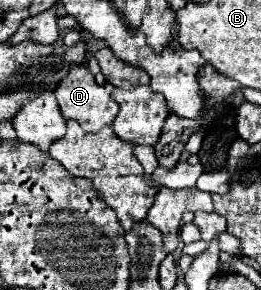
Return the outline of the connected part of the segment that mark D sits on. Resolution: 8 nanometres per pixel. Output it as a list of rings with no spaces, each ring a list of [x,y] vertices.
[[[74,65],[68,73],[68,77],[58,85],[58,89],[54,91],[60,113],[64,119],[74,119],[80,123],[80,127],[88,133],[96,133],[100,131],[104,125],[110,125],[116,119],[118,113],[118,103],[108,95],[108,91],[96,83],[94,75],[88,71],[88,67],[84,65]]]

